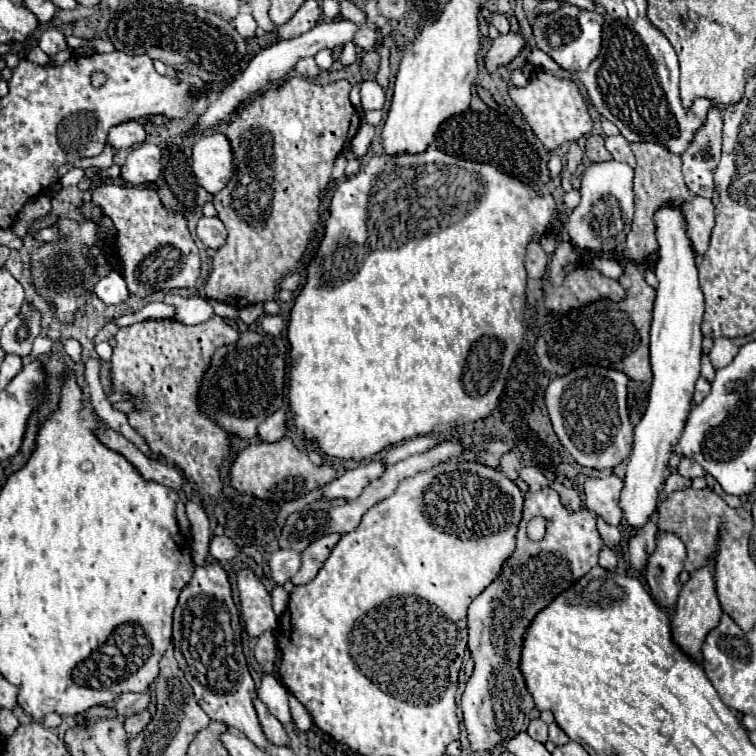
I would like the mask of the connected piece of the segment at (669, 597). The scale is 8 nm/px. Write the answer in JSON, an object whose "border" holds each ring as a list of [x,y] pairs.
{"border":[[[660,530],[656,536],[656,550],[648,556],[644,566],[644,578],[650,586],[654,600],[662,608],[672,608],[676,604],[678,592],[682,588],[678,574],[684,568],[686,548],[674,532]]]}

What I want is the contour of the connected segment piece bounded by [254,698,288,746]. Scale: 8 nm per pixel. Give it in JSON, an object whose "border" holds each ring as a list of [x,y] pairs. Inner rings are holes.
{"border":[[[260,698],[254,700],[254,708],[256,708],[256,712],[258,712],[260,726],[262,726],[264,734],[266,734],[266,738],[268,738],[272,744],[276,744],[276,746],[286,746],[286,744],[288,744],[288,736],[286,736],[284,726],[280,724],[280,720],[270,714],[270,710],[266,708],[266,704],[264,704]]]}

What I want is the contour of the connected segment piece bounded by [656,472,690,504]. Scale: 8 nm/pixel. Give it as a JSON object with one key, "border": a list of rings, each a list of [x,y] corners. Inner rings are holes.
{"border":[[[672,472],[672,474],[668,476],[668,480],[666,480],[666,484],[664,484],[664,488],[662,488],[656,504],[660,504],[668,494],[672,494],[672,492],[676,492],[676,490],[686,490],[688,486],[690,486],[690,480],[686,480],[686,478],[682,478],[682,476],[678,476],[676,472]]]}

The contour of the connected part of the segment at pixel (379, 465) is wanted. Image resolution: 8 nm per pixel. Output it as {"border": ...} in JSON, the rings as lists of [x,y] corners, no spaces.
{"border":[[[372,460],[366,464],[360,464],[354,470],[346,470],[342,476],[334,478],[330,484],[322,488],[324,498],[346,498],[354,500],[362,494],[364,486],[376,478],[380,478],[386,470],[386,464],[382,460]]]}

